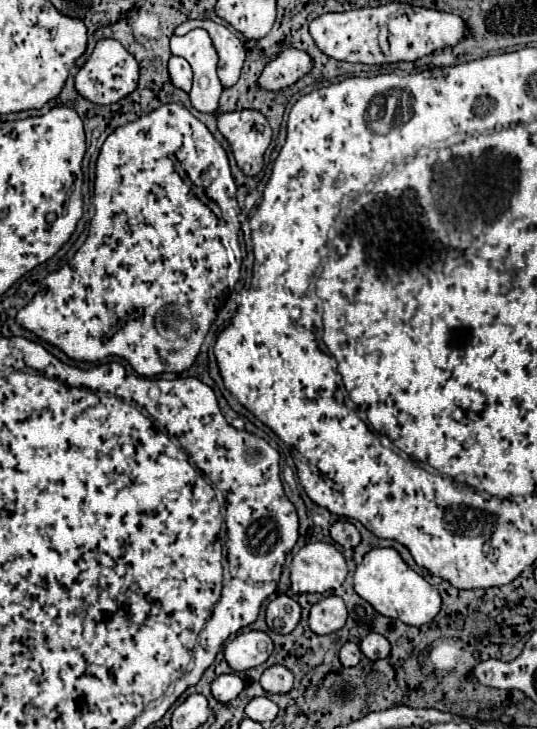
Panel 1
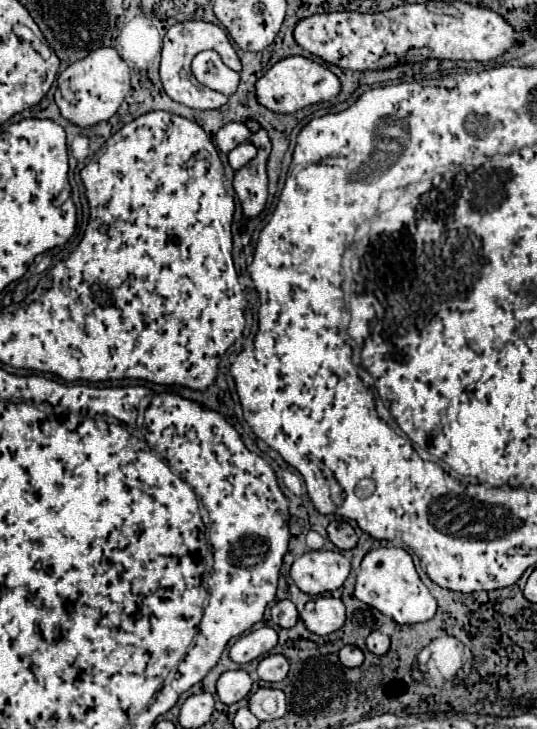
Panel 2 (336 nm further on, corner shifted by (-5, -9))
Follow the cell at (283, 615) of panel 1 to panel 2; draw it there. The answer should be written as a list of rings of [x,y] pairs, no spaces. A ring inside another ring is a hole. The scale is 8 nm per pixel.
[[[284,599],[284,601],[276,601],[276,605],[270,609],[270,617],[280,627],[294,627],[294,623],[298,621],[298,611],[292,601]]]

